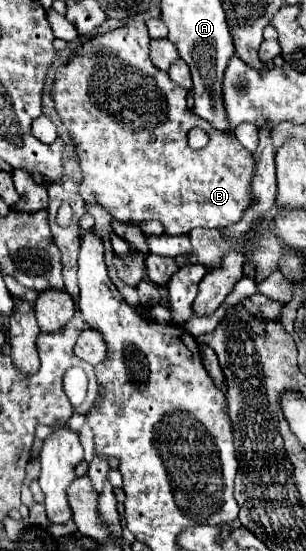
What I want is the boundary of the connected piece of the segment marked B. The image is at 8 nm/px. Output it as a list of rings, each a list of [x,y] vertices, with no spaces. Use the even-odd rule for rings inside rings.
[[[145,23],[125,25],[125,27],[119,27],[119,29],[107,31],[107,33],[95,35],[91,41],[81,41],[79,45],[75,45],[73,53],[69,55],[69,59],[67,59],[69,63],[57,67],[55,83],[51,87],[51,99],[55,103],[55,109],[57,109],[57,115],[59,115],[61,123],[67,127],[67,131],[71,135],[71,141],[75,143],[75,149],[77,149],[77,163],[81,165],[81,171],[83,171],[79,193],[81,193],[85,203],[99,203],[101,207],[105,207],[119,221],[129,221],[129,219],[133,219],[133,221],[151,221],[151,219],[157,219],[157,221],[163,223],[167,235],[185,235],[191,229],[195,229],[193,225],[209,225],[209,229],[223,229],[227,225],[233,225],[243,217],[245,209],[251,205],[249,183],[251,183],[253,165],[255,165],[253,155],[249,151],[245,151],[245,147],[241,147],[241,143],[237,143],[231,129],[229,131],[217,131],[209,121],[197,117],[187,107],[187,93],[189,91],[183,89],[183,87],[177,87],[165,71],[159,71],[151,63],[151,59],[149,59],[149,41],[151,39],[147,35],[147,25]],[[195,127],[201,127],[209,133],[209,143],[199,151],[195,151],[187,145],[187,133]]]

